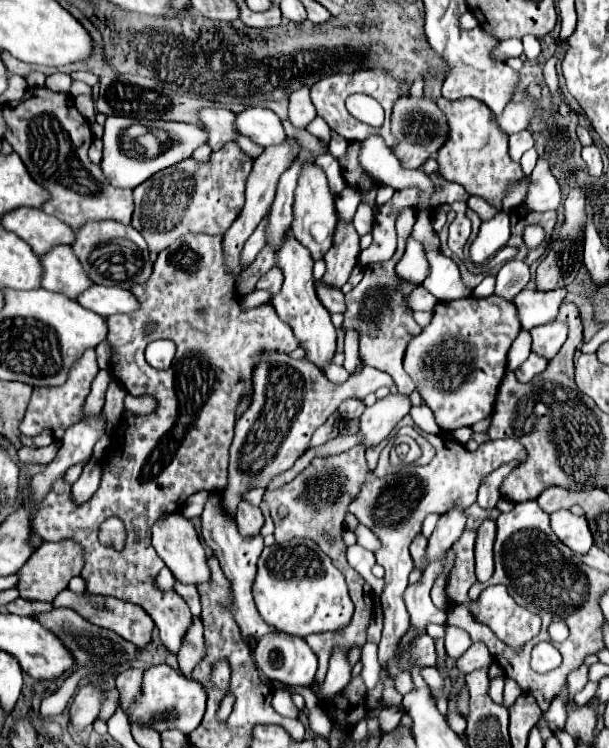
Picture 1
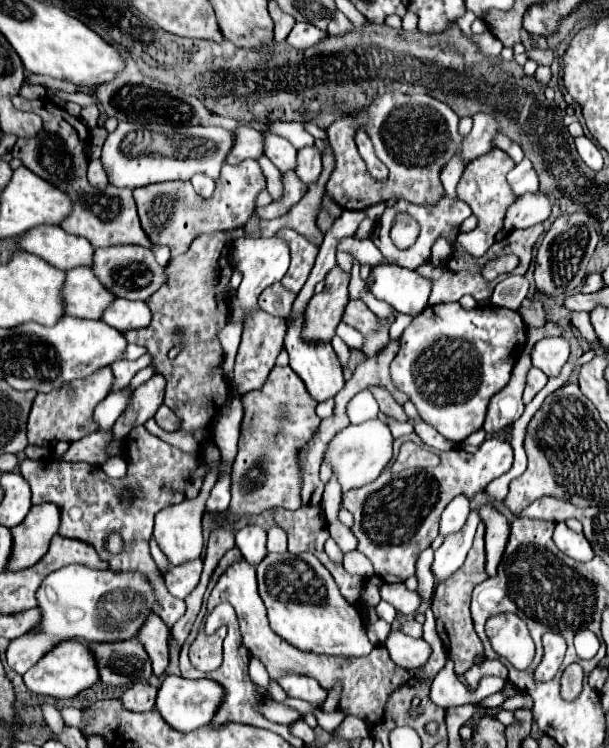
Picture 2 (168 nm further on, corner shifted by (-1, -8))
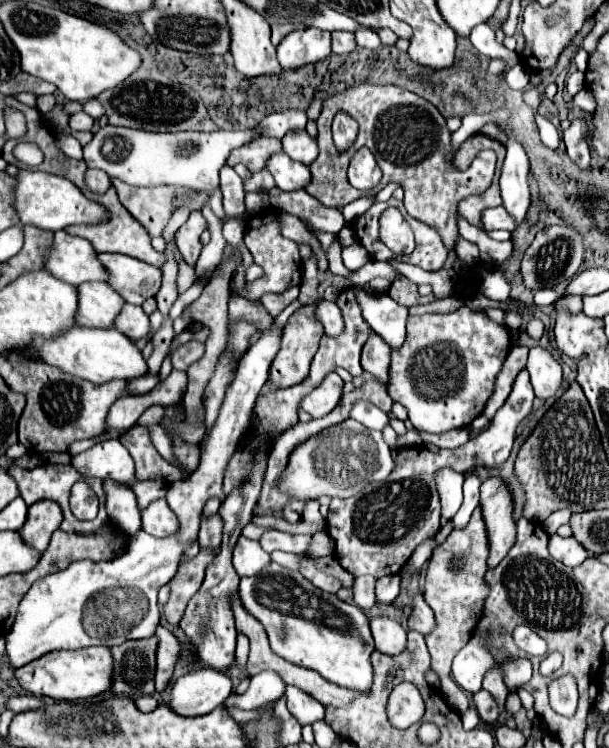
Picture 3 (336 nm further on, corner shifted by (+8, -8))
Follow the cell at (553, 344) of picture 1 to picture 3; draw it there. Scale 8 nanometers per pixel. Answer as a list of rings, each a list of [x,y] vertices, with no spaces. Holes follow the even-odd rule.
[[[533,347],[529,351],[527,371],[531,375],[531,385],[535,389],[535,397],[545,401],[557,393],[561,387],[561,365],[559,361],[543,347]]]

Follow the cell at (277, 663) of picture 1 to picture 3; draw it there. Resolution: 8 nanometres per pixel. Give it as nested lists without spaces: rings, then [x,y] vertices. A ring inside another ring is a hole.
[[[289,685],[285,691],[285,697],[287,697],[287,707],[289,707],[291,715],[301,725],[313,725],[315,721],[321,721],[325,717],[325,707],[301,689]]]

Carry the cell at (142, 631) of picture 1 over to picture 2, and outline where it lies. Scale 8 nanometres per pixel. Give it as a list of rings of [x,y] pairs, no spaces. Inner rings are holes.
[[[150,613],[146,617],[146,623],[140,627],[140,631],[136,635],[136,641],[142,643],[144,651],[148,653],[148,657],[152,661],[152,669],[158,677],[164,675],[164,671],[168,667],[168,639],[170,639],[168,627],[154,613]]]

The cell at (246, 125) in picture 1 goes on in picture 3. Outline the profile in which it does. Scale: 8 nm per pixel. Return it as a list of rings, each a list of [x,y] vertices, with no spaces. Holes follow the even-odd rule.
[[[277,153],[269,159],[267,169],[271,171],[271,175],[275,177],[275,183],[281,191],[297,191],[297,189],[305,189],[309,185],[311,173],[309,167],[305,167],[303,163],[293,161],[289,155],[285,153]]]

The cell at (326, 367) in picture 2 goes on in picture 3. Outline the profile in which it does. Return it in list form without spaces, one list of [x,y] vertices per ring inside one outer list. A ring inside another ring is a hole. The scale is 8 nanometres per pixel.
[[[329,373],[323,379],[323,383],[301,401],[301,407],[313,419],[319,419],[337,407],[337,403],[341,401],[341,393],[343,393],[343,379],[337,373]]]

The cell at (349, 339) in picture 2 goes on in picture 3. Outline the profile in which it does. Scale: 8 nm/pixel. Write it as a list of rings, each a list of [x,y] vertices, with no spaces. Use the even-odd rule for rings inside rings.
[[[321,299],[321,301],[317,303],[315,317],[317,317],[317,321],[323,323],[327,335],[337,335],[339,331],[343,331],[344,329],[341,310],[335,303],[331,303],[331,301],[327,301],[327,299]]]

